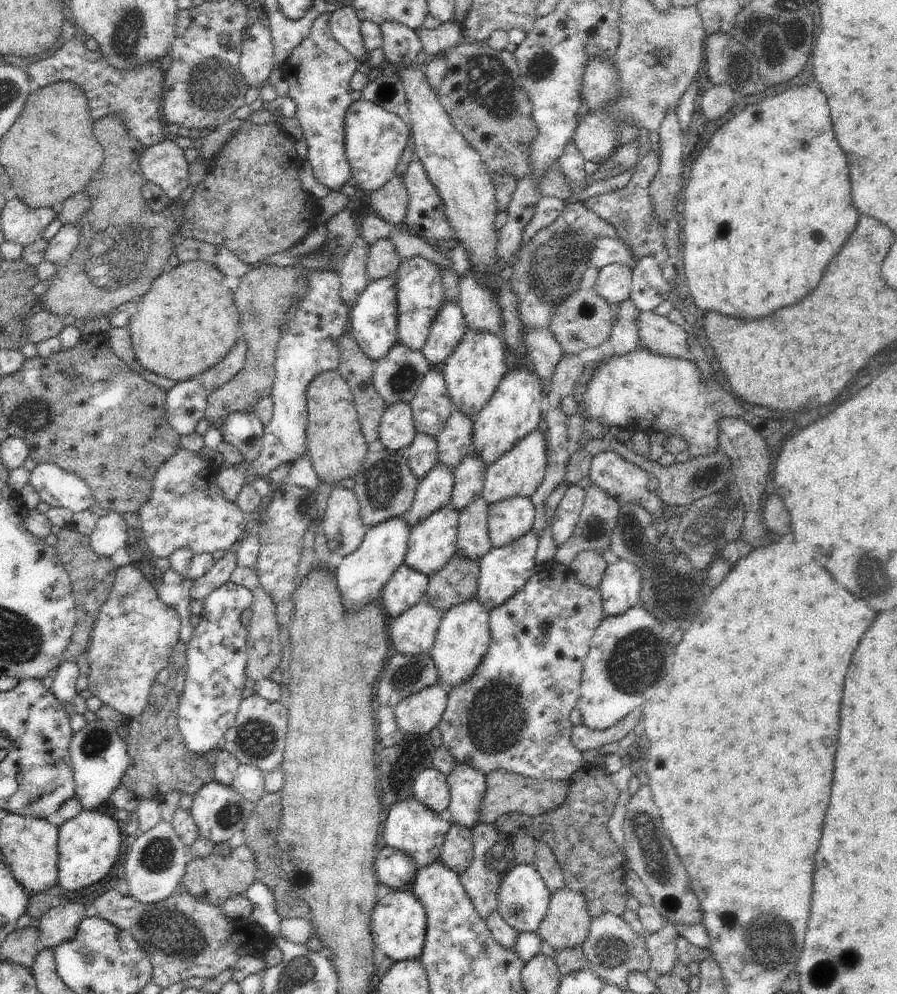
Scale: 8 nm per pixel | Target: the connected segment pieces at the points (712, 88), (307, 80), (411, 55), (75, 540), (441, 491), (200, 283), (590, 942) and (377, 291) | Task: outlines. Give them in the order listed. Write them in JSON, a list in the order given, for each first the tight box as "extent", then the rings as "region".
[{"extent":[697,84,742,122],"region":[[[709,84],[709,87],[702,91],[701,99],[697,103],[697,109],[704,113],[708,120],[716,122],[726,116],[742,100],[742,96],[728,84]]]},{"extent":[280,12,362,192],"region":[[[324,12],[316,18],[310,34],[292,50],[280,69],[290,85],[288,97],[296,103],[295,118],[304,131],[308,147],[306,161],[312,167],[314,178],[331,192],[337,192],[352,181],[351,166],[345,156],[346,114],[357,99],[351,91],[350,80],[362,66],[334,39],[330,16],[330,12]]]},{"extent":[380,20,423,66],"region":[[[392,20],[384,22],[380,28],[383,34],[381,48],[386,57],[385,63],[394,66],[413,65],[418,53],[423,51],[417,32]]]},{"extent":[55,528,118,662],"region":[[[64,528],[62,532],[58,532],[58,546],[55,550],[70,578],[77,616],[64,658],[66,661],[77,662],[79,656],[86,655],[88,652],[94,624],[96,624],[102,606],[110,597],[118,569],[114,566],[111,558],[98,556],[94,552],[88,536],[82,535],[78,530],[72,530],[72,528]]]},{"extent":[403,462,454,527],"region":[[[438,462],[436,466],[432,466],[432,470],[424,476],[424,480],[419,482],[410,510],[403,515],[410,527],[420,524],[420,520],[425,520],[430,514],[446,506],[451,500],[453,484],[454,471],[446,464]]]},{"extent":[127,259,241,382],"region":[[[198,259],[187,261],[176,266],[172,271],[163,273],[152,284],[148,293],[137,300],[138,312],[131,316],[127,327],[132,350],[143,368],[181,382],[197,378],[224,359],[241,336],[235,293],[224,284],[224,277],[225,275],[214,264]]]},{"extent":[581,912,651,973],"region":[[[606,912],[606,914],[602,914],[593,920],[588,938],[582,944],[581,949],[586,956],[589,968],[594,971],[598,966],[612,970],[612,968],[622,965],[626,966],[628,971],[636,970],[642,973],[646,973],[651,968],[649,964],[651,959],[644,935],[634,932],[622,916],[615,916],[612,913]]]},{"extent":[350,272,399,361],"region":[[[396,272],[369,282],[368,287],[358,298],[356,306],[351,309],[350,320],[352,324],[352,335],[354,340],[358,342],[358,346],[362,348],[362,352],[372,361],[384,358],[392,346],[399,341],[398,338],[398,298],[396,295]]]}]

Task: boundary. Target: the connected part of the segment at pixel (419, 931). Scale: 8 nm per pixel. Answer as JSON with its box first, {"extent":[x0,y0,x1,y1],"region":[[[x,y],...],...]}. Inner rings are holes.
{"extent":[369,887,427,961],"region":[[[409,887],[391,890],[377,904],[371,915],[372,924],[369,927],[373,944],[380,952],[394,961],[419,958],[424,949],[427,932],[427,917],[424,906],[416,899]]]}

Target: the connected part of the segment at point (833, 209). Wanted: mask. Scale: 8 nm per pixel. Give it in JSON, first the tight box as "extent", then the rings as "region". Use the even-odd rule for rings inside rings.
{"extent":[679,85,860,320],"region":[[[812,85],[794,86],[762,100],[753,99],[751,105],[746,106],[740,114],[736,114],[732,120],[714,132],[700,153],[691,166],[689,179],[681,189],[685,199],[679,210],[682,218],[681,277],[688,285],[696,306],[701,308],[704,314],[715,311],[732,318],[760,320],[768,314],[774,314],[774,310],[778,308],[794,306],[796,302],[804,300],[818,286],[820,278],[826,272],[828,262],[848,242],[848,238],[856,230],[860,216],[851,196],[848,160],[842,146],[836,141],[834,128],[830,122],[830,108],[822,90]]]}

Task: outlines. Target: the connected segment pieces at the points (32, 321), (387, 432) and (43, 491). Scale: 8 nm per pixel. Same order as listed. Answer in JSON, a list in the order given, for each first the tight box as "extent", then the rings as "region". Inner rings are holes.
[{"extent":[24,310,64,344],"region":[[[36,310],[27,317],[24,341],[38,344],[51,337],[56,337],[64,326],[64,316],[56,316],[46,310]]]},{"extent":[379,402,416,452],"region":[[[396,402],[382,414],[379,440],[390,452],[403,452],[412,444],[416,435],[412,408],[408,402]]]},{"extent":[29,462,95,513],"region":[[[52,462],[38,464],[31,472],[29,484],[40,494],[41,502],[50,507],[63,507],[78,513],[95,506],[95,496],[88,484]]]}]

